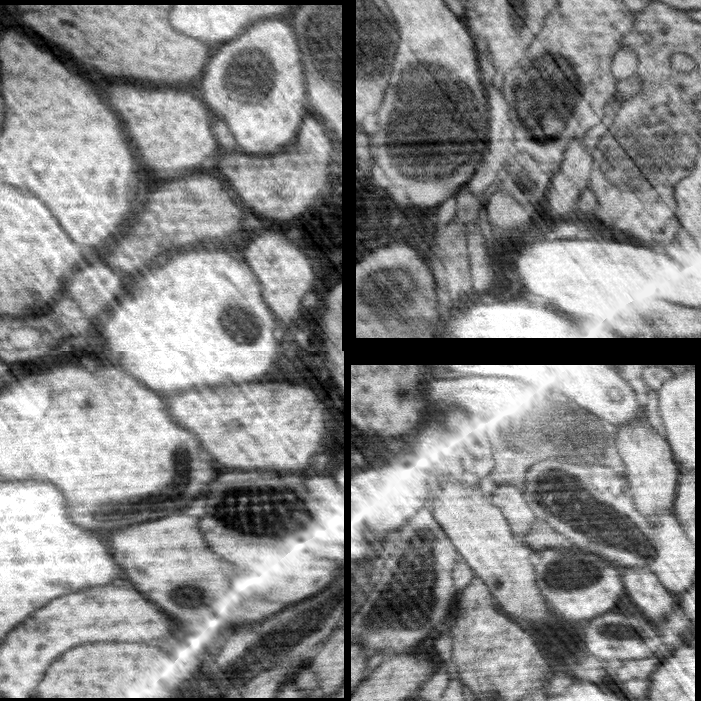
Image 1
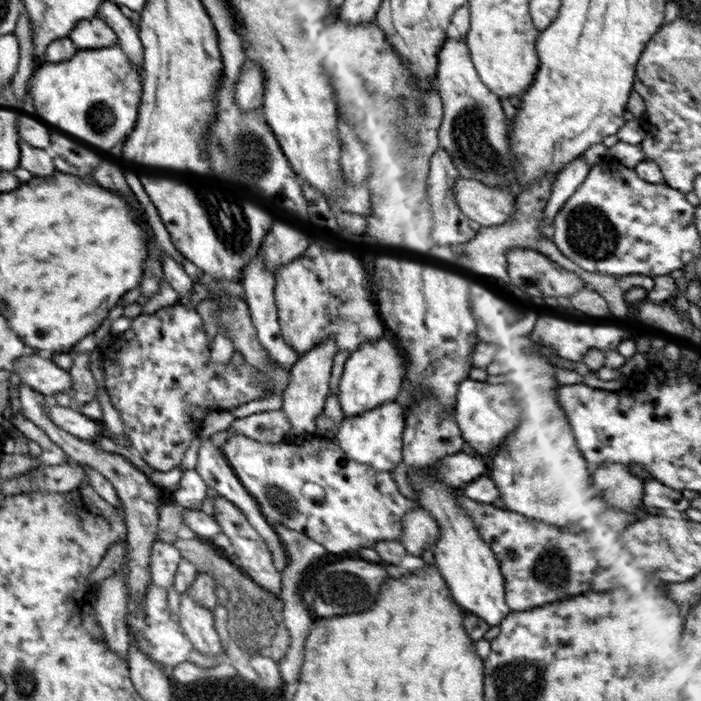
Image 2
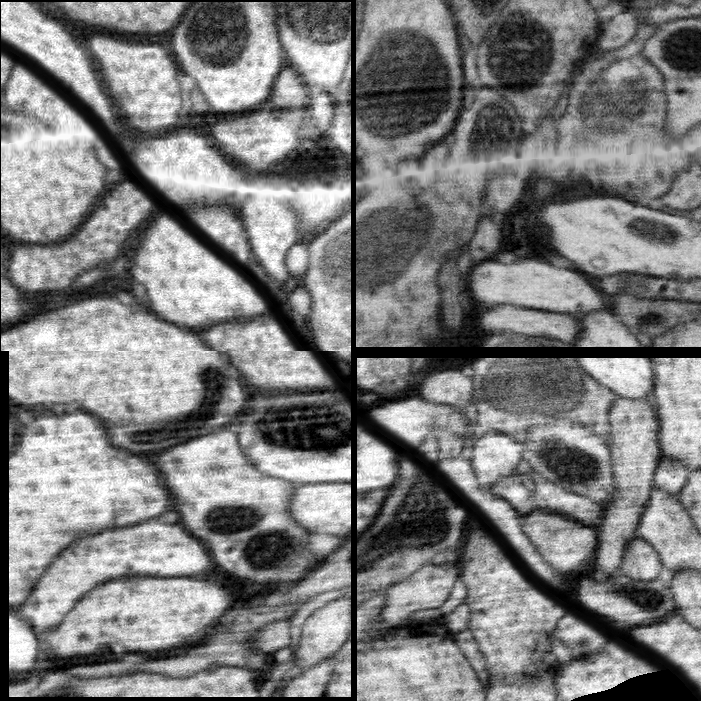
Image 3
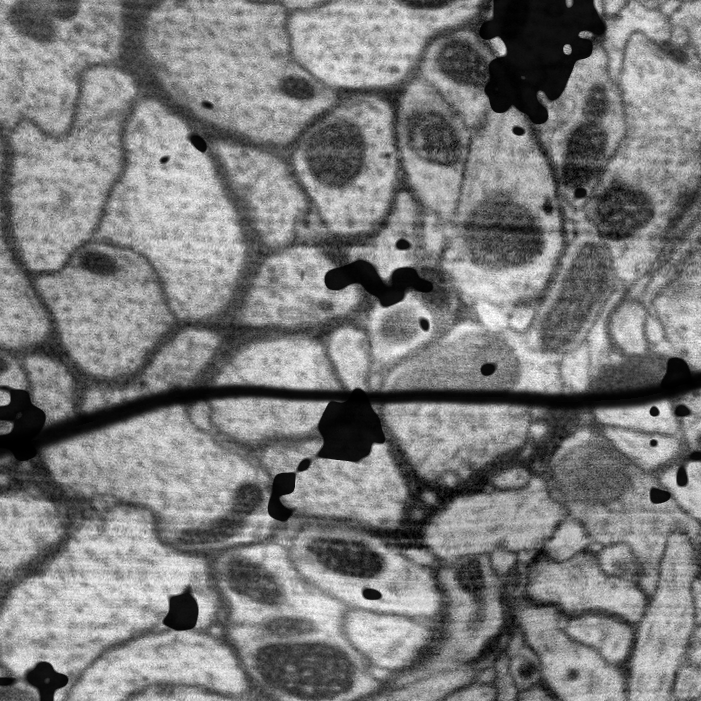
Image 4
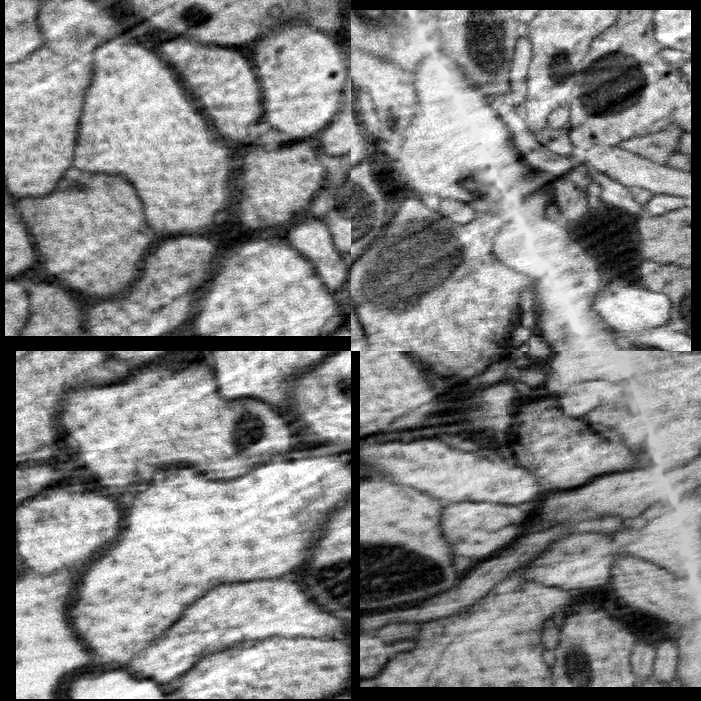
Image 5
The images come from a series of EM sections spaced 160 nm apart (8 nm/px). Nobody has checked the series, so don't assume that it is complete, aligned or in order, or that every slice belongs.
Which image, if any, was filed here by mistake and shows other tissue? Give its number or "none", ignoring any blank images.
2

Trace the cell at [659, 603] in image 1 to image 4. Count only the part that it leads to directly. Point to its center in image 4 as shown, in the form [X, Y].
[692, 682]

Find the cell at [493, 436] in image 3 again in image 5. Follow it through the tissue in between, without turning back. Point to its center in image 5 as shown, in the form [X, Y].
[577, 401]

